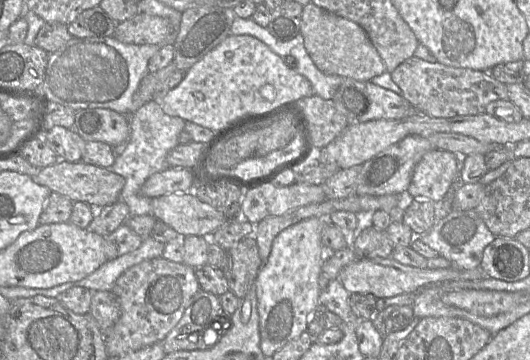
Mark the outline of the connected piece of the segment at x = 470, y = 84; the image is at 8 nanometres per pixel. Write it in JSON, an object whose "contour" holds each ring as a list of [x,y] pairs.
{"contour":[[[414,55],[401,63],[391,77],[401,88],[402,96],[413,107],[435,118],[483,114],[491,102],[509,99],[507,85],[492,77],[488,71],[451,67],[428,62]]]}

